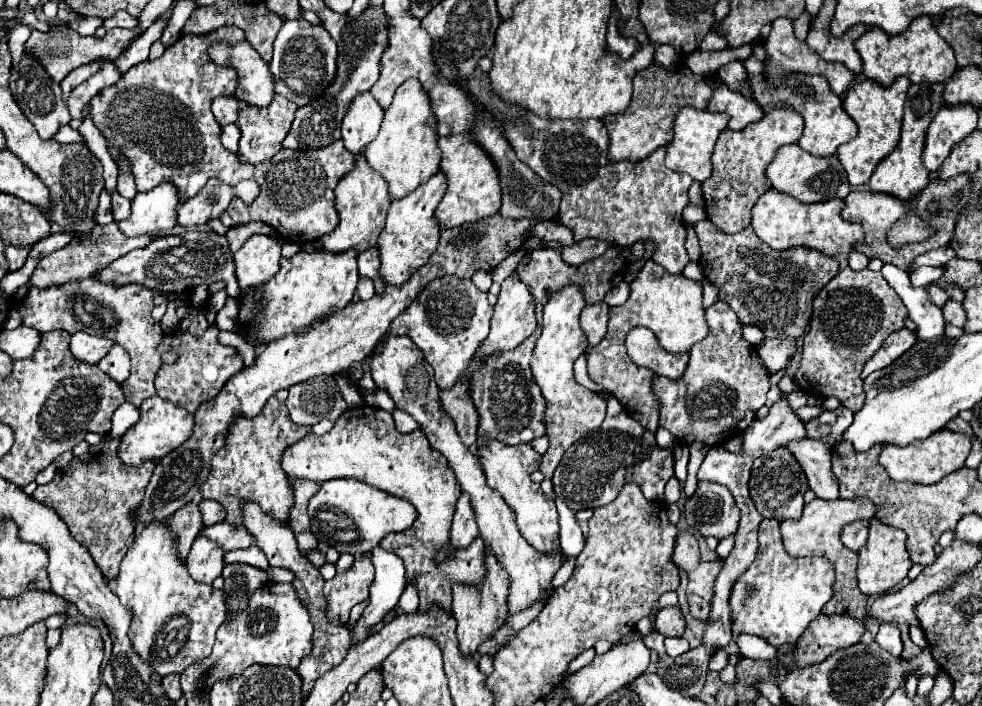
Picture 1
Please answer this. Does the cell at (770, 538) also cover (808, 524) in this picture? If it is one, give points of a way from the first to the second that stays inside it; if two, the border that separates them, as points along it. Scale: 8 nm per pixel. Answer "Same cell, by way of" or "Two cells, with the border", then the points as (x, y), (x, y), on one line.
Two cells, with the border (780, 522), (782, 542), (785, 551), (789, 555), (796, 558), (810, 556), (825, 557), (835, 568), (833, 596), (828, 602)

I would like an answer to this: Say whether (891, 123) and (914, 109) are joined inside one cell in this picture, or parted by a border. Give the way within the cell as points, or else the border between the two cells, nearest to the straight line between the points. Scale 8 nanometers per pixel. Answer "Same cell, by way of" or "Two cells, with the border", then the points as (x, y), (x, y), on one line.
Two cells, with the border (868, 183), (877, 165), (880, 165), (881, 161), (884, 161), (885, 157), (890, 155), (899, 144), (902, 133), (904, 104), (907, 91), (912, 84)

